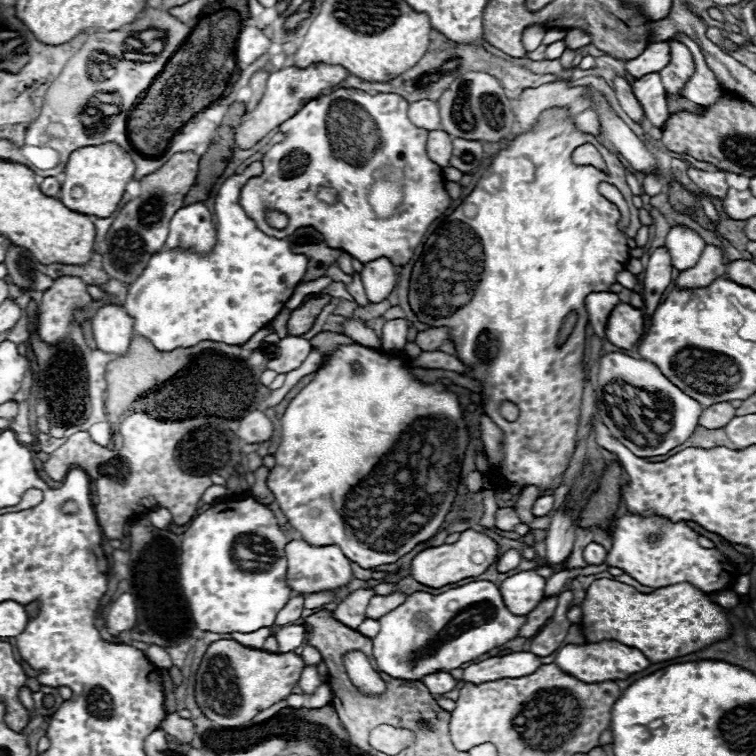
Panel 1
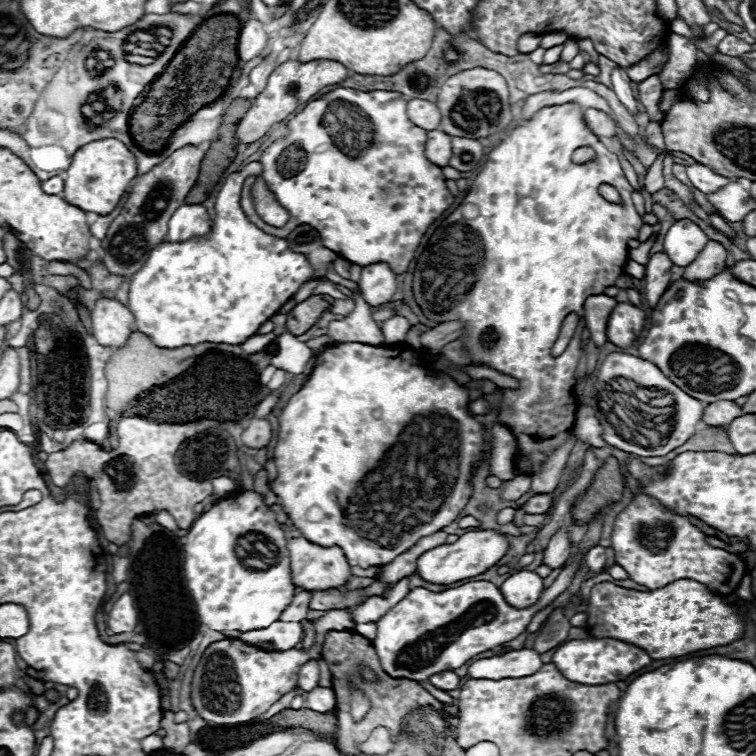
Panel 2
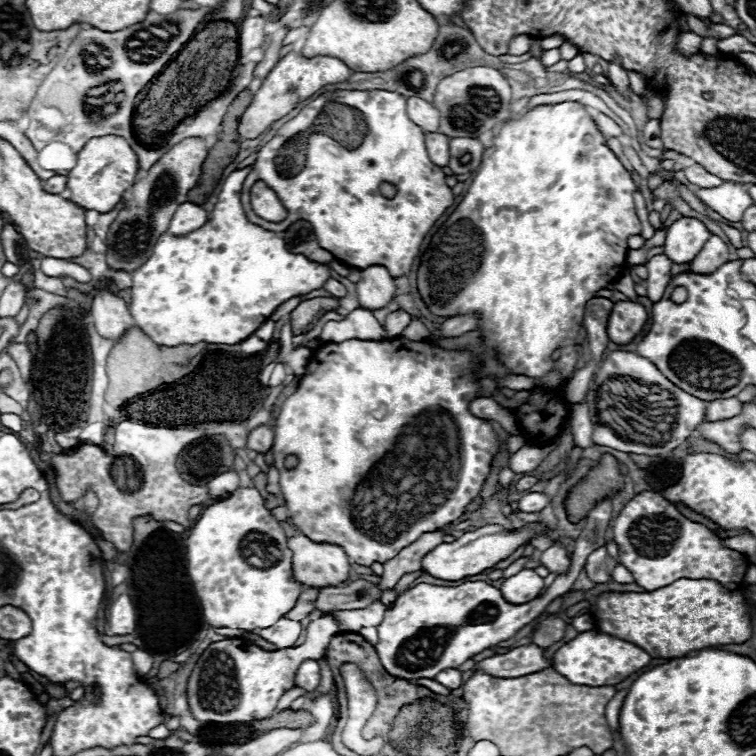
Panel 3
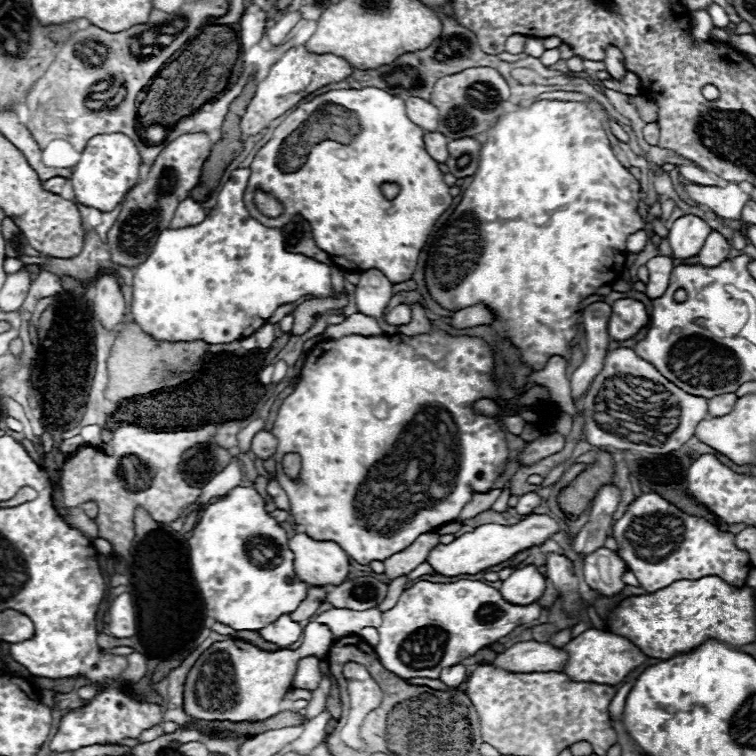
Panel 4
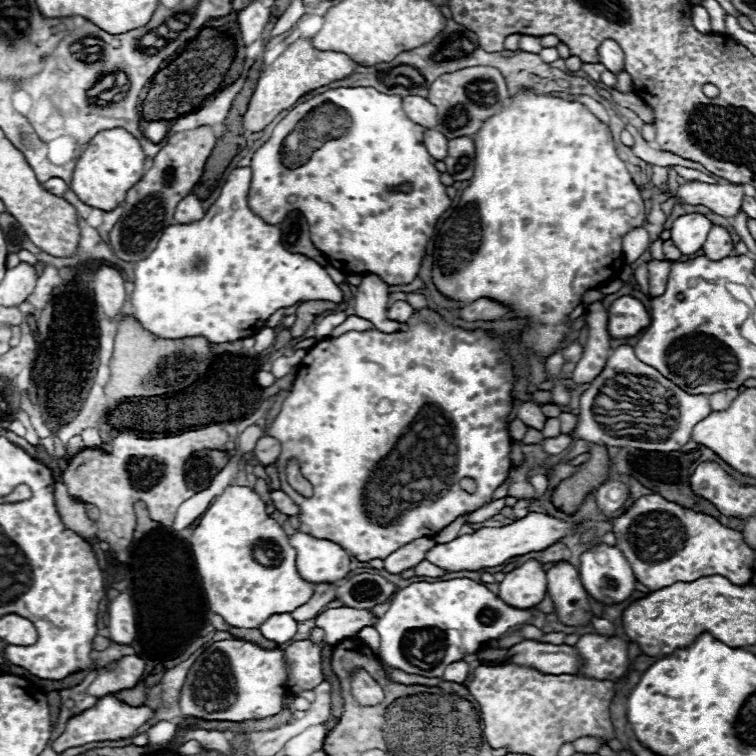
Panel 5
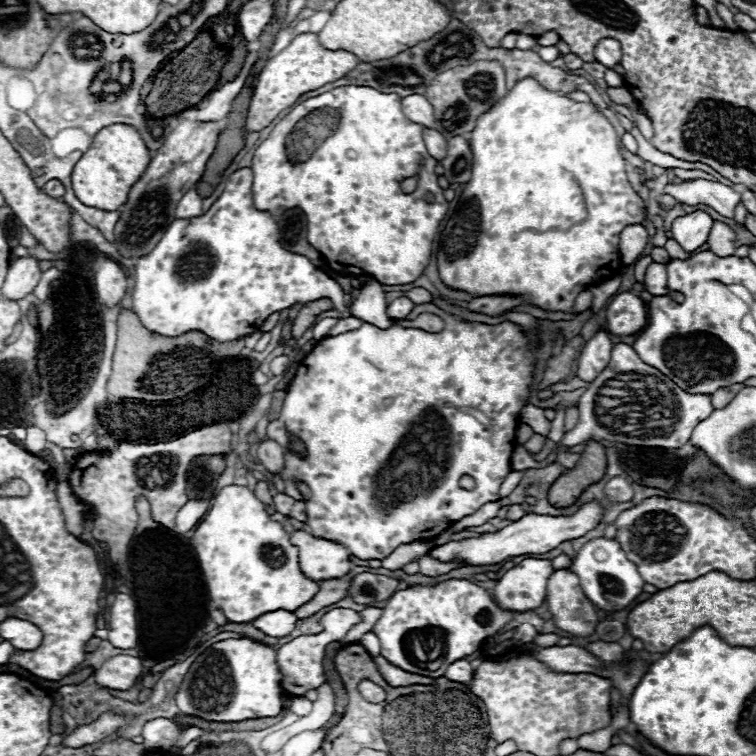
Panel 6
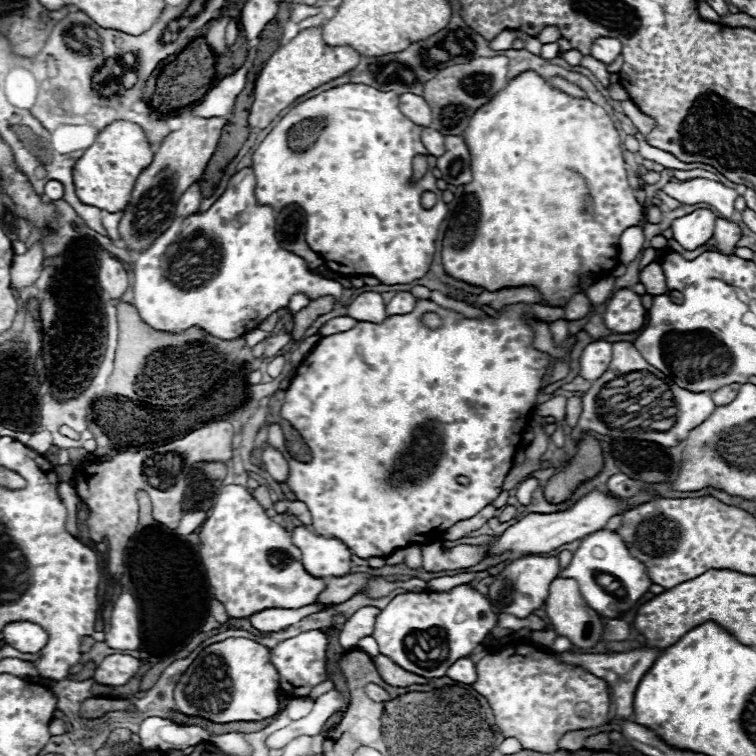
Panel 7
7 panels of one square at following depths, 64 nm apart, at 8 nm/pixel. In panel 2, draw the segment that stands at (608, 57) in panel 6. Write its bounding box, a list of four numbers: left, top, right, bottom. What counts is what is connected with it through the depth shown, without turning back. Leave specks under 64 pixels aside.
[612,68,638,116]

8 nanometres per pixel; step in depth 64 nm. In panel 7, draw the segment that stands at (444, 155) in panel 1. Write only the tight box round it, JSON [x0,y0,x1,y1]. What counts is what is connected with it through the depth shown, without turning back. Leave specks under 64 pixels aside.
[422,128,446,156]

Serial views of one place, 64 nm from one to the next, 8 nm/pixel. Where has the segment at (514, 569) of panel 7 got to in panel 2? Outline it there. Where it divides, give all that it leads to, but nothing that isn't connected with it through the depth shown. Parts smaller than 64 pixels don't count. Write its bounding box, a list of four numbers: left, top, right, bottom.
[500,570,544,608]

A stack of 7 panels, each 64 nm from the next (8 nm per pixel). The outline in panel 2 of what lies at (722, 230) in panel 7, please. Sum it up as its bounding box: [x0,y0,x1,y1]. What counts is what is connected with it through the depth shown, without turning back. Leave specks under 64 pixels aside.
[682,240,726,282]

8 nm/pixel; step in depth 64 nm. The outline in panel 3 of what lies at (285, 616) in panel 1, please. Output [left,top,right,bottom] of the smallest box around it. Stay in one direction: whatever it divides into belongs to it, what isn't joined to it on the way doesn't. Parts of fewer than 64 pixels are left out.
[286,588,318,622]

